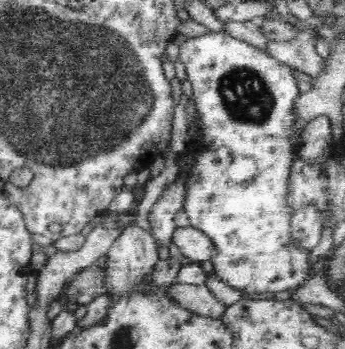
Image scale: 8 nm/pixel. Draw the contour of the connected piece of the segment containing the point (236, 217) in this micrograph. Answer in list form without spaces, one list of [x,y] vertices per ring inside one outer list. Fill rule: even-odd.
[[[210,31],[200,37],[187,38],[187,41],[179,46],[179,51],[179,58],[184,63],[188,81],[192,86],[194,105],[200,114],[199,117],[202,122],[200,125],[202,136],[192,139],[196,162],[186,181],[187,195],[184,210],[187,212],[190,226],[202,231],[209,236],[211,241],[214,241],[216,254],[210,260],[220,281],[248,294],[262,294],[266,292],[277,294],[297,289],[300,285],[306,283],[306,278],[310,272],[309,264],[307,264],[309,251],[303,250],[301,246],[297,246],[297,240],[293,240],[291,234],[289,234],[289,223],[291,223],[292,215],[289,212],[289,208],[287,208],[289,169],[291,169],[291,161],[295,157],[295,147],[299,144],[289,142],[289,133],[291,133],[291,125],[293,125],[293,103],[295,103],[295,99],[297,99],[301,89],[297,86],[298,81],[287,64],[281,63],[278,59],[271,57],[266,51],[254,47],[246,41],[231,37],[225,31]]]

